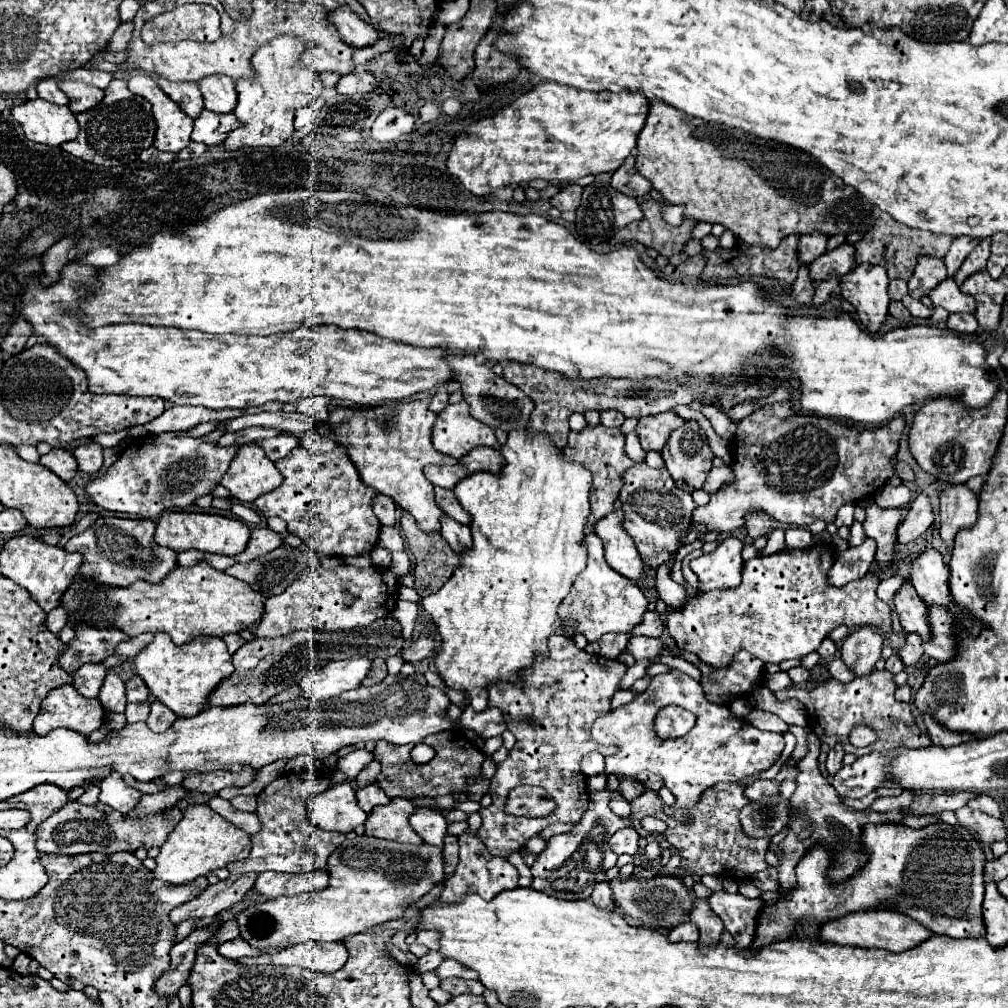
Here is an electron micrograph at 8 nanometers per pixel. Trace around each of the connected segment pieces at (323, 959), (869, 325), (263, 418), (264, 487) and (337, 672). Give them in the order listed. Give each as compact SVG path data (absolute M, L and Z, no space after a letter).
M305 942L285 948L275 954L261 954L255 958L239 958L241 966L275 964L275 966L301 966L313 972L337 972L347 962L347 948L343 942Z
M857 266L839 278L841 296L851 302L867 332L879 332L887 320L889 278L881 266Z
M261 412L261 414L245 414L241 418L229 420L229 422L221 422L221 428L229 430L241 430L241 428L251 428L251 426L265 426L265 428L277 428L281 432L291 432L295 436L303 436L305 432L309 432L311 428L315 428L313 420L309 420L305 414L301 412Z
M253 442L241 446L237 458L233 458L229 470L225 472L221 486L225 486L239 502L251 504L259 496L279 488L281 482L281 472Z
M355 654L349 660L329 662L319 670L311 670L301 682L301 694L309 700L335 698L347 690L353 690L367 676L371 660L363 654Z

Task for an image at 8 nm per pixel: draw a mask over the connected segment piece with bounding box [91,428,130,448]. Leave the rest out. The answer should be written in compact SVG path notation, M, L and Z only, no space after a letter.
M125 428L125 430L114 432L114 433L100 433L94 437L95 442L99 443L103 448L112 448L115 447L120 440L127 436L127 432L130 428Z

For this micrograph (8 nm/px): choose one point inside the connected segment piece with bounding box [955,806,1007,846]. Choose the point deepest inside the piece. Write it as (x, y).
(989, 829)

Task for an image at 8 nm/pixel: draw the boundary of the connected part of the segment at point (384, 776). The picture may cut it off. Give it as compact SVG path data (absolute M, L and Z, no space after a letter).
M445 730L441 734L431 734L423 740L425 744L433 746L437 756L429 762L429 764L413 764L411 762L411 750L413 744L405 744L405 746L389 746L389 742L377 742L375 750L371 752L373 758L381 764L381 772L377 776L377 784L385 790L385 794L389 798L397 798L397 796L405 796L405 798L437 798L437 796L445 796L445 794L455 794L455 792L463 792L469 794L469 798L473 800L473 792L471 792L471 784L467 784L467 778L475 778L475 786L487 784L481 782L481 764L485 760L485 756L473 746L473 742L469 742L459 730Z

